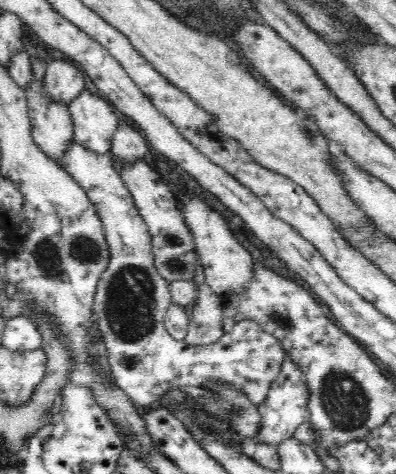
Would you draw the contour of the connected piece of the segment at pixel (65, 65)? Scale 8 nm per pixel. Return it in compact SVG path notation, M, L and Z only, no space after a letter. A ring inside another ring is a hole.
M52 59L47 65L43 84L49 97L68 105L84 91L84 79L85 72L78 65L72 65L66 59Z

